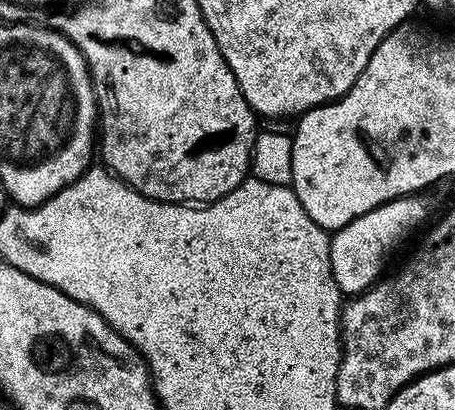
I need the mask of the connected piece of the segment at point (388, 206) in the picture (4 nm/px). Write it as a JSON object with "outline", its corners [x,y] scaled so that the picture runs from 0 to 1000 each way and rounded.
{"outline":[[[877,480],[835,500],[732,566],[725,585],[725,644],[730,676],[754,722],[776,724],[820,700],[842,678],[848,629],[866,600],[936,524],[936,495],[927,480]]]}

